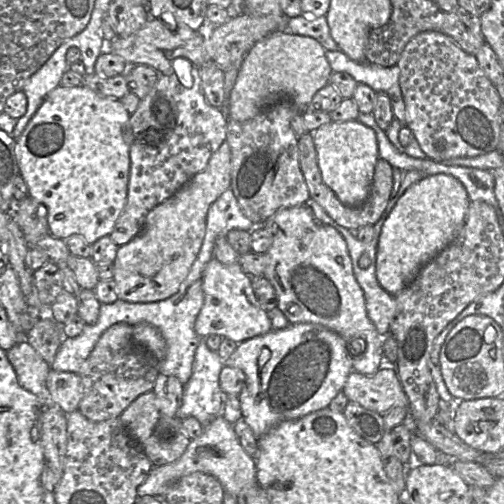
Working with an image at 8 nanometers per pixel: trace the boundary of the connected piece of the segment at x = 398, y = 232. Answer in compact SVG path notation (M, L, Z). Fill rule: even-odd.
M448 174L426 176L410 186L381 228L376 253L376 278L380 286L392 296L402 291L424 265L460 235L470 201L463 184Z

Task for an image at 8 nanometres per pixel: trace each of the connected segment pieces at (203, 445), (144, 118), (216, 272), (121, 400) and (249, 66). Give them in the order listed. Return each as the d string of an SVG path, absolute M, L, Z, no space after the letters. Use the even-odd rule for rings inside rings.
M222 414L204 427L199 437L190 440L180 458L170 464L152 467L146 480L137 488L137 497L164 496L175 482L193 472L214 476L222 485L224 492L234 497L237 497L242 490L254 487L257 482L255 459L243 449L233 425L225 420Z
M192 66L190 77L192 85L186 87L175 72L171 75L160 75L155 87L140 100L137 110L131 115L132 142L129 150L127 202L109 235L118 246L127 244L137 236L148 213L201 172L226 140L227 116L223 110L206 102L199 67ZM149 129L157 129L163 133L164 140L160 145L147 144L145 132Z
M213 257L203 273L204 303L195 321L195 332L200 338L216 334L240 343L272 329L271 320L259 304L252 288L252 277L239 264L225 265Z
M116 323L99 338L78 374L83 394L78 410L89 420L118 418L140 395L152 391L158 375L158 361L133 338L133 326Z
M274 32L259 41L246 55L228 98L227 116L235 121L247 121L280 100L288 100L303 111L314 95L329 84L332 73L326 50L317 40Z

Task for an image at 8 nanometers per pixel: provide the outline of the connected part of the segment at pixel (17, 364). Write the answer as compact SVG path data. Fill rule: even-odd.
M26 340L19 341L6 351L6 356L19 384L34 394L44 408L56 407L46 384L50 366L34 348Z

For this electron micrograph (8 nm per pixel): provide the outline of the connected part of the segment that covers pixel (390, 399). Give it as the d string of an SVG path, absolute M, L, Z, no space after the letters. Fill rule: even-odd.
M383 364L373 375L353 370L342 392L349 401L383 416L397 407L409 410L409 399L398 378L396 365Z

